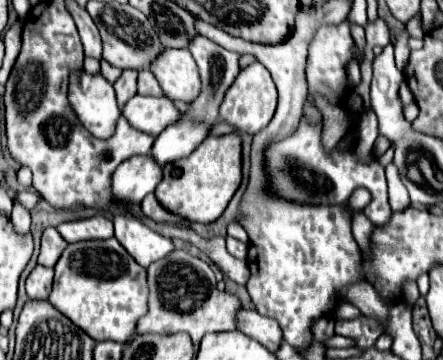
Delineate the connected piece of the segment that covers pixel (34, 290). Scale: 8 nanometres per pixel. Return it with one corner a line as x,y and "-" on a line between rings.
36,266
30,272
30,276
26,278
28,298
32,298
32,300
46,300
50,290
52,290
52,276
54,276
54,268

